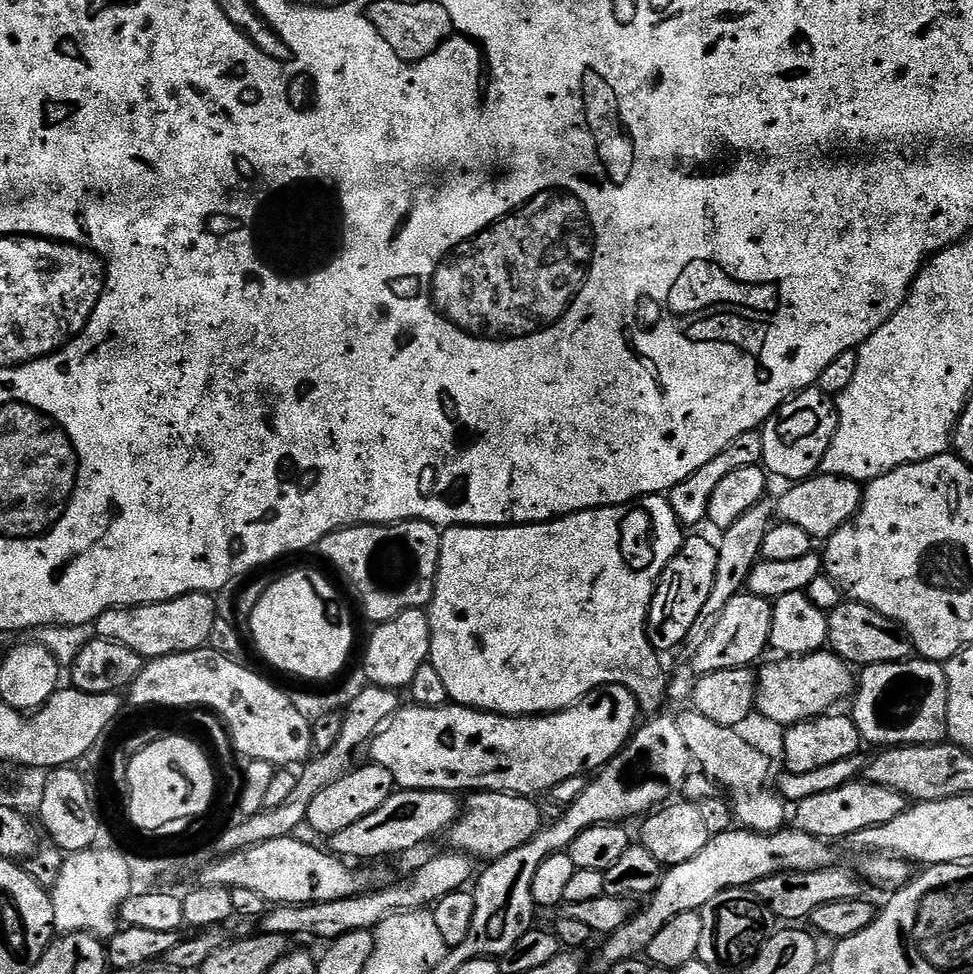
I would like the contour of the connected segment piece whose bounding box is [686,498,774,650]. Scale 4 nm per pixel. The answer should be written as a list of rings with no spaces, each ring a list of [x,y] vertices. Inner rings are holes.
[[[765,498],[750,506],[750,510],[746,510],[746,514],[742,514],[742,518],[734,522],[734,526],[723,529],[721,536],[724,537],[718,540],[718,570],[714,573],[714,587],[710,590],[710,598],[706,598],[706,606],[702,606],[702,614],[698,614],[698,622],[690,626],[690,634],[686,641],[689,649],[694,650],[702,646],[702,642],[706,642],[706,634],[710,634],[722,610],[726,610],[726,602],[745,591],[750,570],[761,559],[766,534],[773,523],[774,504],[771,499]]]

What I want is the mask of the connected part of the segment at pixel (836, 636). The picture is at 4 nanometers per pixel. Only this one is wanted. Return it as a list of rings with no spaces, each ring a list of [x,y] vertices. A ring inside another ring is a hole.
[[[845,599],[844,603],[828,613],[827,647],[849,666],[896,664],[909,659],[914,652],[910,634],[898,622],[886,618],[886,614],[878,614],[878,610],[870,606],[850,599]]]

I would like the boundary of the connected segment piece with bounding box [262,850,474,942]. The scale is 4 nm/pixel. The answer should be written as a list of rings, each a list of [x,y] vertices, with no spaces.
[[[455,850],[447,851],[433,860],[426,861],[401,884],[394,884],[381,892],[369,890],[358,896],[347,896],[341,900],[321,904],[285,904],[269,907],[262,917],[263,931],[289,938],[313,936],[316,940],[331,942],[342,938],[342,934],[354,934],[356,930],[372,932],[387,916],[393,916],[395,912],[414,912],[435,906],[442,898],[446,898],[446,894],[461,891],[467,885],[464,883],[473,879],[473,857]]]

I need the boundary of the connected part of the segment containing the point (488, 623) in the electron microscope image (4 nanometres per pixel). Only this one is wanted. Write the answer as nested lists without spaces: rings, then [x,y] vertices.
[[[664,494],[645,496],[639,502],[630,504],[572,512],[569,516],[545,520],[543,524],[445,527],[440,537],[440,565],[436,575],[436,589],[427,614],[432,631],[430,662],[442,677],[449,701],[462,704],[465,708],[497,712],[499,716],[543,716],[549,712],[563,712],[596,688],[605,688],[608,684],[632,689],[638,702],[644,700],[644,689],[651,687],[656,690],[659,686],[661,689],[665,679],[664,668],[660,665],[661,653],[655,652],[648,641],[648,608],[652,605],[652,596],[656,593],[656,583],[659,582],[660,575],[678,554],[685,539],[685,529],[678,522],[668,497]]]

